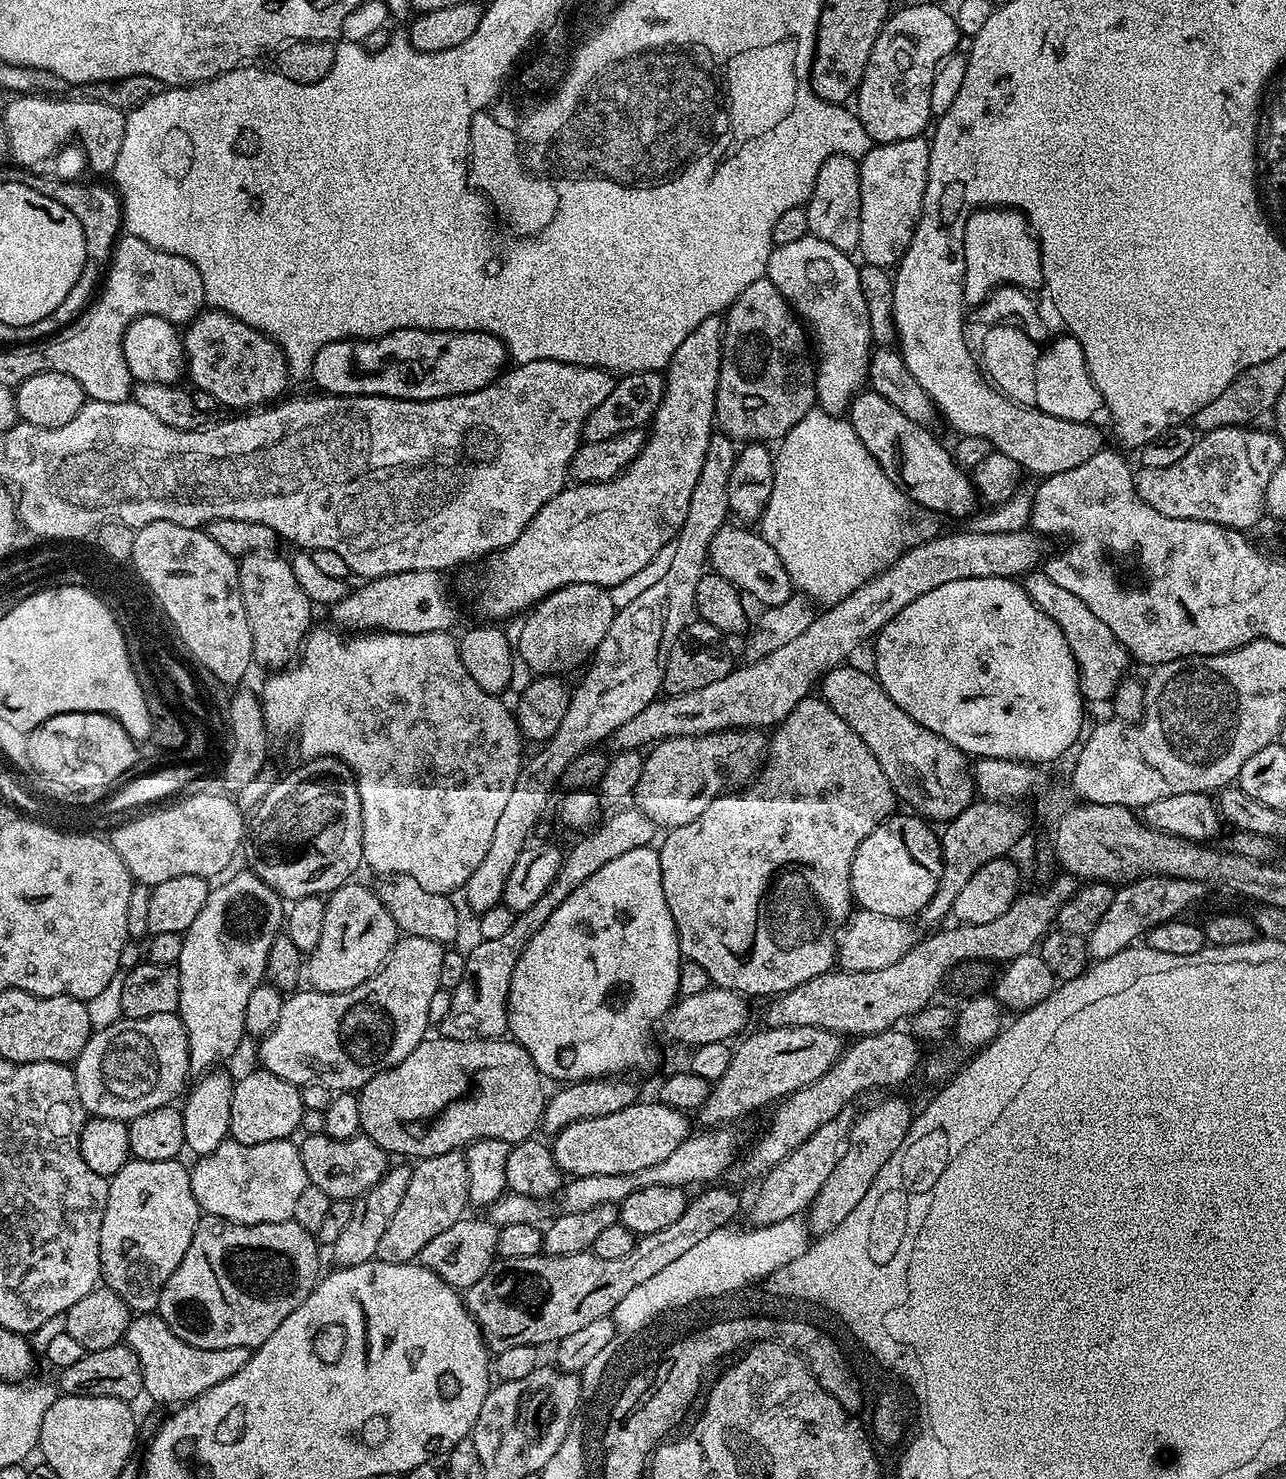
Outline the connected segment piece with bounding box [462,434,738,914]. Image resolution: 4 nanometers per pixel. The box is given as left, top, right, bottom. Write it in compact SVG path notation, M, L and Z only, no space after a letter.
M713 434L706 446L706 458L702 461L702 470L698 474L698 483L694 485L694 494L690 494L690 510L686 510L686 522L682 522L682 530L677 534L673 551L674 562L665 566L665 574L654 586L647 587L645 591L630 605L619 609L606 636L597 646L592 654L582 680L569 695L566 714L559 723L558 730L551 738L543 743L543 748L521 765L518 778L515 779L509 801L502 810L501 817L494 828L493 841L490 844L486 855L482 858L481 865L477 867L462 889L467 904L479 914L494 905L501 903L505 890L506 878L514 868L521 850L527 847L532 828L537 824L540 814L548 806L548 798L554 788L558 786L561 775L565 772L566 766L578 756L580 752L586 752L607 741L618 730L618 726L630 722L630 718L638 718L650 702L654 702L661 695L664 686L664 667L670 646L674 646L674 638L693 619L696 599L694 590L698 590L698 578L702 578L708 564L708 546L714 534L729 523L730 513L728 510L728 483L730 482L730 470L734 470L736 453L738 451L737 441L723 434Z

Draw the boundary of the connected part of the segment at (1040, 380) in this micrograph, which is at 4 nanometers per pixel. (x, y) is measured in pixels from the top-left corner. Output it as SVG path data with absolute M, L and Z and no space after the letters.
M1079 340L1055 343L1048 356L1037 362L1036 398L1036 407L1041 412L1080 423L1089 423L1095 411L1103 407L1101 394L1090 378L1087 356Z

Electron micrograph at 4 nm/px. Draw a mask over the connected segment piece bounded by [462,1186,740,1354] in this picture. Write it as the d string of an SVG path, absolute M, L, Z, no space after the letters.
M708 1186L697 1191L700 1193L685 1203L682 1214L671 1226L639 1237L634 1250L630 1250L630 1254L622 1258L598 1258L589 1250L565 1256L541 1254L530 1258L497 1259L496 1263L490 1266L490 1270L486 1270L486 1274L482 1274L482 1278L478 1278L478 1282L467 1288L462 1296L484 1336L484 1343L496 1354L514 1346L555 1346L562 1338L582 1330L582 1326L588 1325L589 1322L598 1322L598 1318L603 1316L611 1317L618 1302L622 1302L622 1298L626 1298L626 1294L630 1294L634 1286L642 1286L642 1282L654 1278L654 1274L666 1270L666 1266L671 1266L678 1258L682 1258L682 1254L687 1254L693 1246L698 1246L702 1238L710 1238L714 1230L727 1228L735 1221L732 1219L740 1212L739 1198L728 1188L716 1187L720 1186Z

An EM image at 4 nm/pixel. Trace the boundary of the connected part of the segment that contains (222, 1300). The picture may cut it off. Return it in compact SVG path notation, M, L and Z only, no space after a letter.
M201 1215L198 1226L194 1230L194 1238L190 1238L190 1246L182 1262L178 1262L178 1270L170 1274L162 1290L158 1315L164 1319L166 1326L170 1326L170 1330L174 1330L174 1334L178 1334L178 1338L182 1338L182 1342L190 1342L190 1346L198 1346L202 1350L227 1350L230 1346L255 1350L258 1346L262 1346L262 1342L266 1342L266 1338L270 1338L270 1334L274 1334L274 1330L278 1330L278 1326L282 1326L282 1322L286 1322L286 1318L290 1318L290 1314L294 1314L294 1310L298 1310L298 1306L302 1306L302 1302L306 1302L306 1298L316 1288L322 1276L320 1251L322 1248L315 1235L302 1230L302 1226L298 1226L298 1222L292 1219L265 1224L235 1224L217 1216Z

